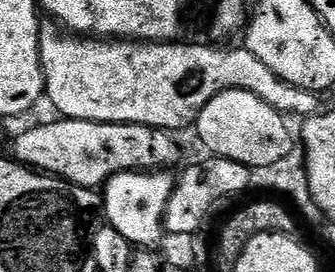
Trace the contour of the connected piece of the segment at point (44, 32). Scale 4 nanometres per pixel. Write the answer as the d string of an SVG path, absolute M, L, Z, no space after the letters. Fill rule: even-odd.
M46 21L38 28L38 40L40 41L40 61L42 62L42 72L46 78L46 94L45 98L50 99L52 106L58 110L57 114L64 119L79 119L80 121L92 121L93 123L139 123L145 127L152 127L178 133L181 127L197 124L198 114L205 109L208 101L212 101L212 97L216 97L221 91L247 91L256 97L260 97L260 101L264 101L268 105L272 105L272 109L281 111L283 116L302 115L301 117L309 117L319 114L318 107L319 96L313 91L305 91L296 85L292 85L288 81L284 81L280 77L276 77L276 73L272 73L272 69L268 69L268 65L264 65L264 61L260 61L260 57L256 57L256 53L252 53L245 45L238 47L205 47L202 43L190 44L190 41L167 41L164 43L155 43L153 41L123 41L121 39L107 39L105 37L83 37L77 33L67 33L57 22Z

